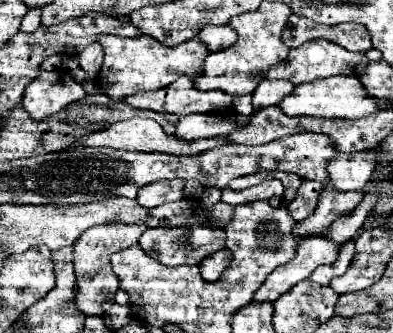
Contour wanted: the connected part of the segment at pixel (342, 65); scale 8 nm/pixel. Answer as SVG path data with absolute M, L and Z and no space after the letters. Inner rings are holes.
M308 41L308 45L290 49L288 57L272 67L266 77L268 79L288 79L294 85L302 85L308 81L316 81L316 79L324 79L324 77L332 77L332 75L360 75L364 69L368 67L368 59L362 55L350 55L350 51L340 49L340 45L330 43L330 41ZM356 57L356 63L352 63Z

